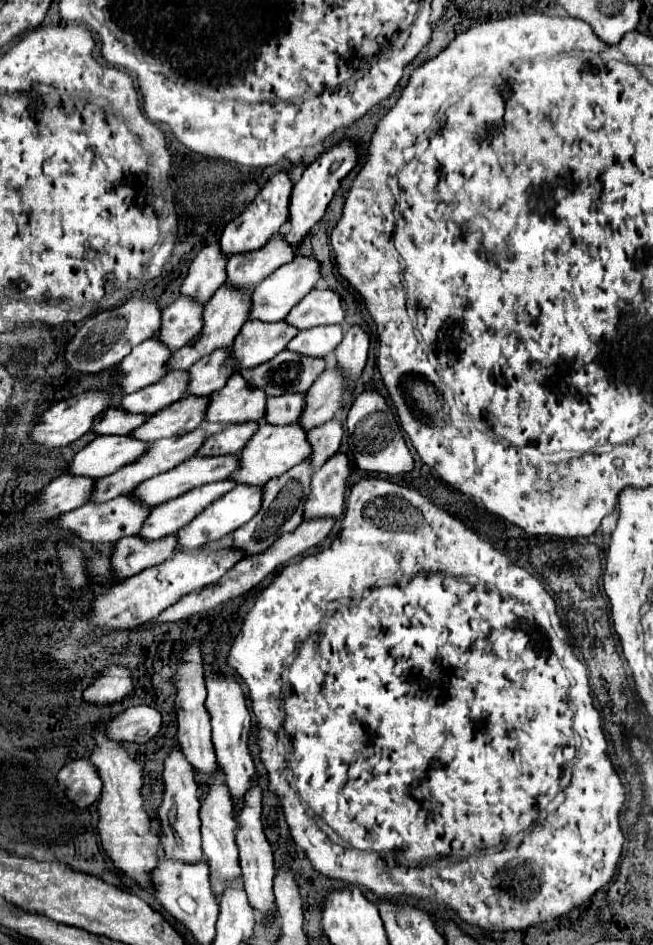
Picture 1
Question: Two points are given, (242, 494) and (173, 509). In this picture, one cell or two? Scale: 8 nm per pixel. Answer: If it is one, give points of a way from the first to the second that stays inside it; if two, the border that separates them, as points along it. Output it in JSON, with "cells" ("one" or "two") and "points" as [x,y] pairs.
{"cells":"two","points":[[176,535],[179,529],[185,528],[186,524],[189,524],[200,512],[203,512],[210,504],[231,492],[237,484]]}

